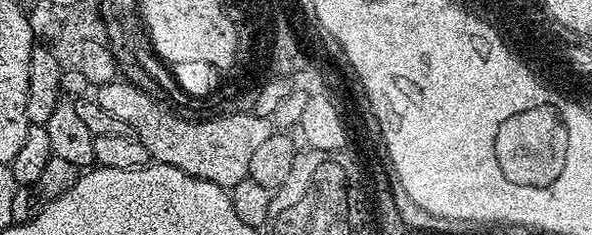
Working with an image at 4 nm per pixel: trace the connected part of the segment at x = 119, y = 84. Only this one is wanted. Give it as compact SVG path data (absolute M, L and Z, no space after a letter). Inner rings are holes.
M115 78L109 80L106 84L97 85L95 92L92 99L101 108L108 110L108 114L112 114L112 118L120 118L120 122L128 125L134 137L140 142L144 142L151 161L176 166L176 170L184 170L184 174L192 174L204 182L212 182L216 186L227 190L234 190L234 187L242 179L245 181L249 177L248 166L252 162L253 152L276 130L271 117L256 116L253 111L232 112L211 120L185 120L176 114L172 114L172 110L163 106L155 96L144 94L144 90L140 90L125 78Z

